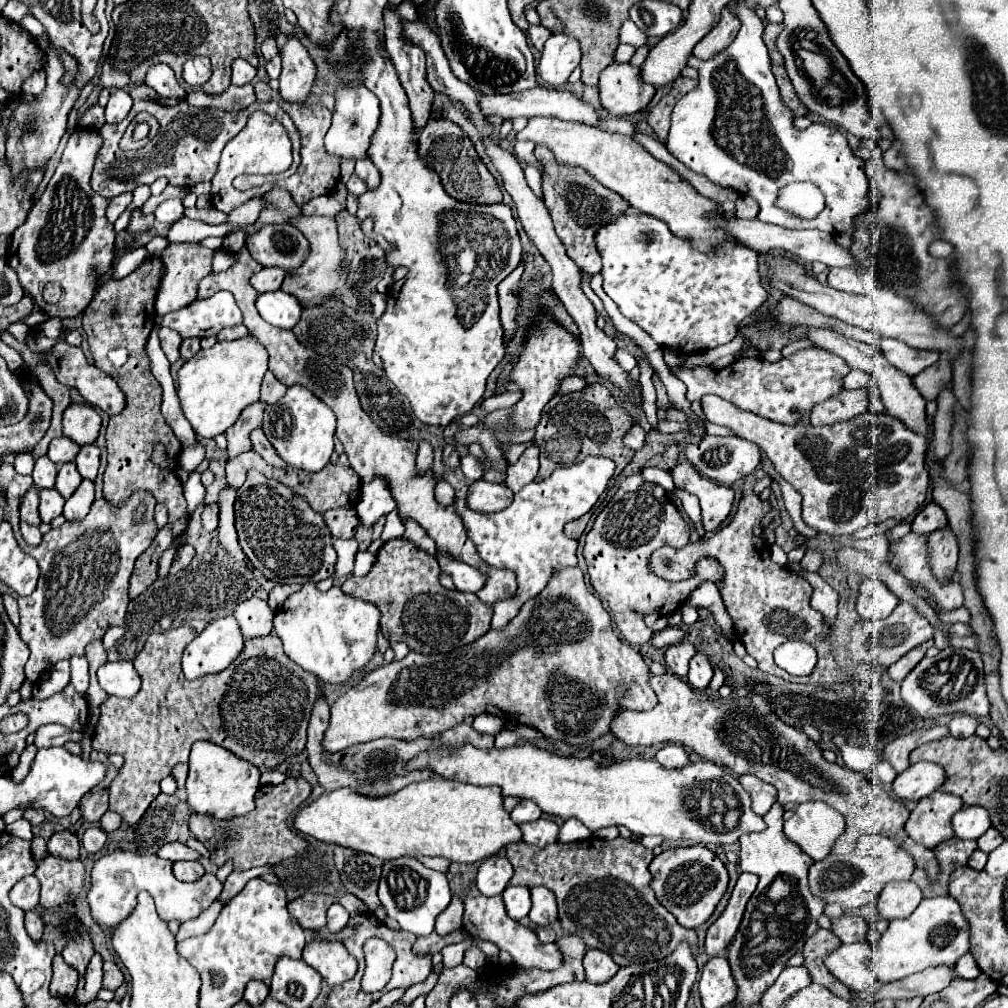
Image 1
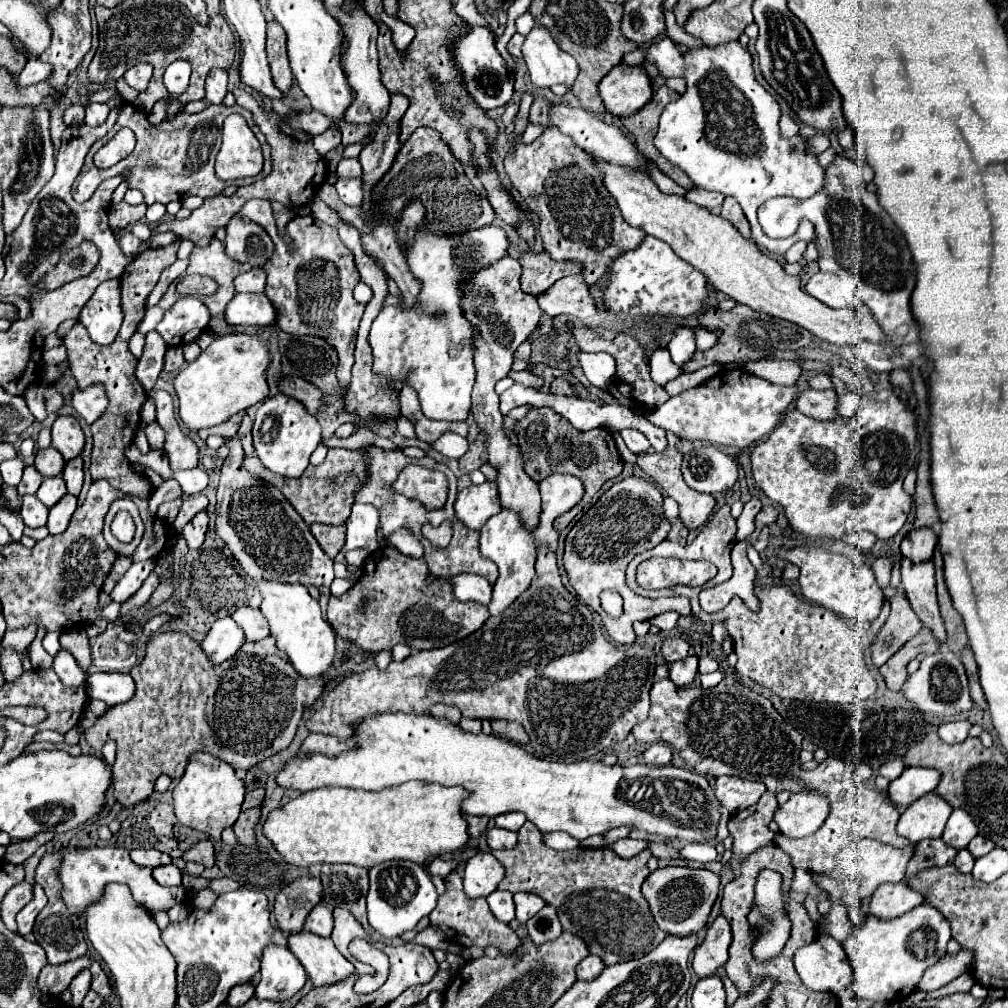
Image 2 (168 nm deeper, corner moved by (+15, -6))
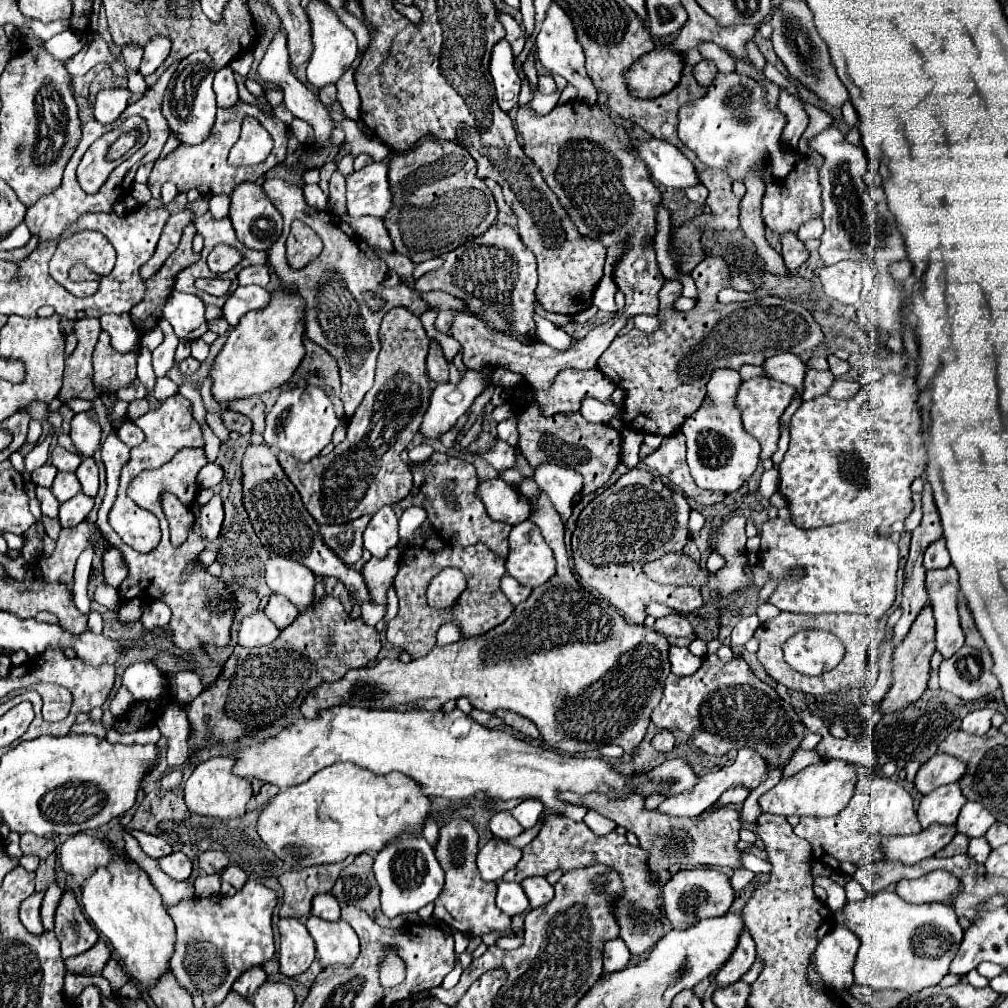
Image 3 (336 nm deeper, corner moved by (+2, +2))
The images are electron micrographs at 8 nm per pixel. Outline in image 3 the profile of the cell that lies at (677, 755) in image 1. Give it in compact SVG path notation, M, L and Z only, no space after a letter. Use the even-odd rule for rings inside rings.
M659 732L655 738L653 738L653 748L657 752L671 752L675 746L675 736L671 732Z

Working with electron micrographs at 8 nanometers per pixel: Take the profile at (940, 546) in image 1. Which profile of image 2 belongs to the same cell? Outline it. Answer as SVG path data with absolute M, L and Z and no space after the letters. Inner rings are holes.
M902 558L902 586L910 600L912 610L918 614L922 624L930 628L936 642L944 646L946 630L938 612L936 600L936 580L934 580L934 564L912 564Z

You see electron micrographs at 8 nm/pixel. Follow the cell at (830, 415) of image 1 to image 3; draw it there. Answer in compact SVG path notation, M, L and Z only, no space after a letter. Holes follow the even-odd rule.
M809 368L807 376L805 376L803 400L813 400L813 398L817 398L821 394L827 394L833 380L835 380L835 376L831 372L817 372L817 370Z

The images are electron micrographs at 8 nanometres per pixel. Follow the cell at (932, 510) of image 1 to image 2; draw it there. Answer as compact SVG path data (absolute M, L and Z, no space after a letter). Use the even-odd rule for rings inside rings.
M920 528L920 532L912 530L904 538L900 550L902 550L902 556L910 558L914 564L920 564L920 562L932 560L936 542L938 542L938 538L936 538L936 534L934 534L932 528Z

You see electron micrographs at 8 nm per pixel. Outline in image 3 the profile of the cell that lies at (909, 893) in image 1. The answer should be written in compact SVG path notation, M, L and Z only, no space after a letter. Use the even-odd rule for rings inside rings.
M935 870L915 880L899 880L895 884L895 894L905 898L909 904L951 902L951 894L957 890L959 880L945 870Z

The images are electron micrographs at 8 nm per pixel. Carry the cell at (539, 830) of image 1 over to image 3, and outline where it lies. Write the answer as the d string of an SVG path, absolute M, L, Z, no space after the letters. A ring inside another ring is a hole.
M499 812L491 818L491 832L501 838L501 840L509 840L509 838L515 838L523 832L521 824L509 814L509 812Z

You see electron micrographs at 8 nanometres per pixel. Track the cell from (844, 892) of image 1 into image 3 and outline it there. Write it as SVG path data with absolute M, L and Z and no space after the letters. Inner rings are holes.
M933 824L913 836L887 836L881 840L883 860L893 860L901 864L915 864L925 858L931 858L935 852L945 848L955 836L955 826Z

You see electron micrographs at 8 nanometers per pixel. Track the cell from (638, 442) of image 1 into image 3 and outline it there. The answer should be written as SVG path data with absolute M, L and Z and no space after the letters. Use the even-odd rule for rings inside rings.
M681 432L663 438L661 446L655 452L651 452L649 456L645 456L643 462L647 464L649 470L655 470L661 476L669 478L679 490L685 492L687 498L695 500L701 506L711 506L725 498L723 492L701 490L693 482L687 460L685 460L685 436Z

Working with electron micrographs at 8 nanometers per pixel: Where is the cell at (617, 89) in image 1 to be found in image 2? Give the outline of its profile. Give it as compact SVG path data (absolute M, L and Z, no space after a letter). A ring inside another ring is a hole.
M618 64L598 86L606 110L614 116L628 116L646 106L652 98L650 76L642 66Z

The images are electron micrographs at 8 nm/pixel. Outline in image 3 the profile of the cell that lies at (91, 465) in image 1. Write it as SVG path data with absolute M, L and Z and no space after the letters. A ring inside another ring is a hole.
M83 458L81 466L77 468L77 478L83 486L83 492L87 496L95 496L99 490L99 476L97 476L97 464L93 458Z

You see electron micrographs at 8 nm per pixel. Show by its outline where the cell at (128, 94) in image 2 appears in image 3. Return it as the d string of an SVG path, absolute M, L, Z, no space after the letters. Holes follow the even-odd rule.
M127 46L127 48L121 50L121 56L123 56L123 62L125 62L127 68L131 68L133 72L139 72L143 48L139 48L139 46Z

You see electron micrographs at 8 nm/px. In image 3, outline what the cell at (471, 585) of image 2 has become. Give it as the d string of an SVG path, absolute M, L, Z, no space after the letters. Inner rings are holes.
M505 574L503 578L501 578L501 592L509 598L509 602L511 604L519 604L519 602L523 602L529 594L531 594L531 588L525 588L525 586L521 586L515 578L511 578L509 574Z

